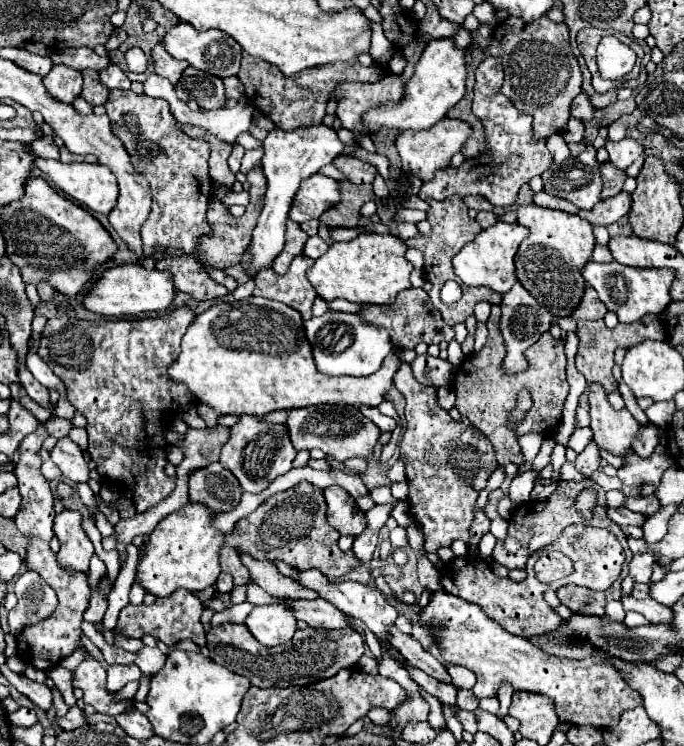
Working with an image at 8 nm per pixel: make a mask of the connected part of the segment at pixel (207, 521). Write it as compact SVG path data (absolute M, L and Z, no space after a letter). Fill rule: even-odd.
M187 503L181 507L181 511L167 515L149 535L147 553L137 565L135 579L157 597L169 597L179 587L197 593L215 585L221 573L219 555L221 547L225 545L225 533L213 527L215 517L217 513L209 511L209 507L201 507L201 503Z

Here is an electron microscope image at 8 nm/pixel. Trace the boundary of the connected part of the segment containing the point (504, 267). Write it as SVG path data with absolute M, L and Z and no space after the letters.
M497 221L495 225L483 229L471 243L467 243L455 257L453 257L453 267L455 275L469 287L485 285L497 293L505 293L513 287L517 281L515 277L515 265L513 257L519 249L519 243L529 235L529 229L519 225L519 223L505 223Z

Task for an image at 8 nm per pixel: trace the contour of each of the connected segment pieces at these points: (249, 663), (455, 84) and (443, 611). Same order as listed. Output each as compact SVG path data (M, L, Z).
M223 623L207 633L207 649L211 659L233 673L239 673L261 689L265 687L289 687L289 685L311 685L321 679L333 677L343 667L353 667L365 653L363 639L357 631L349 629L299 629L289 643L265 647L261 645L245 625Z
M453 37L447 39L427 39L427 45L421 53L419 63L415 65L413 77L407 81L405 87L405 99L399 103L387 103L385 107L371 109L365 115L365 131L373 133L381 127L389 129L429 129L437 121L441 121L447 111L457 105L465 95L465 81L467 81L467 63L465 63L467 51L463 47L455 45Z
M435 591L429 605L423 609L423 623L433 627L433 639L443 649L445 665L459 663L477 675L473 693L483 697L495 697L499 687L509 683L515 691L541 693L553 699L557 717L569 725L593 725L597 729L617 727L621 713L641 705L641 695L631 689L625 679L599 657L571 661L555 657L535 647L523 637L511 635L489 619L481 607L467 603L447 591Z

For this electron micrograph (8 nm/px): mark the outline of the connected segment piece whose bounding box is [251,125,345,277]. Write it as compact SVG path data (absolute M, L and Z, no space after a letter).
M313 125L297 131L269 131L267 139L263 141L265 155L261 159L263 173L267 177L267 193L263 199L263 211L259 215L259 223L253 231L253 241L251 241L251 253L253 253L253 271L251 275L255 277L257 271L265 265L271 265L277 253L283 249L285 243L285 223L289 215L291 201L299 189L299 183L307 179L309 175L317 173L321 167L331 163L343 149L345 145L337 137L337 131L327 125Z

